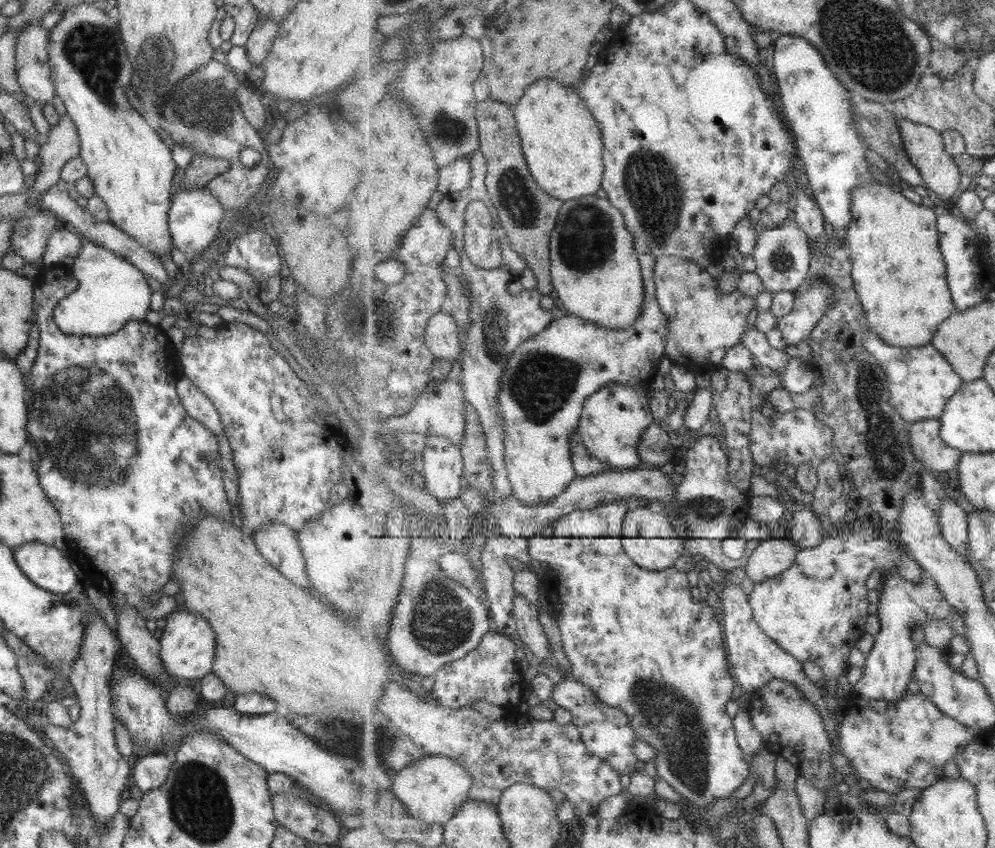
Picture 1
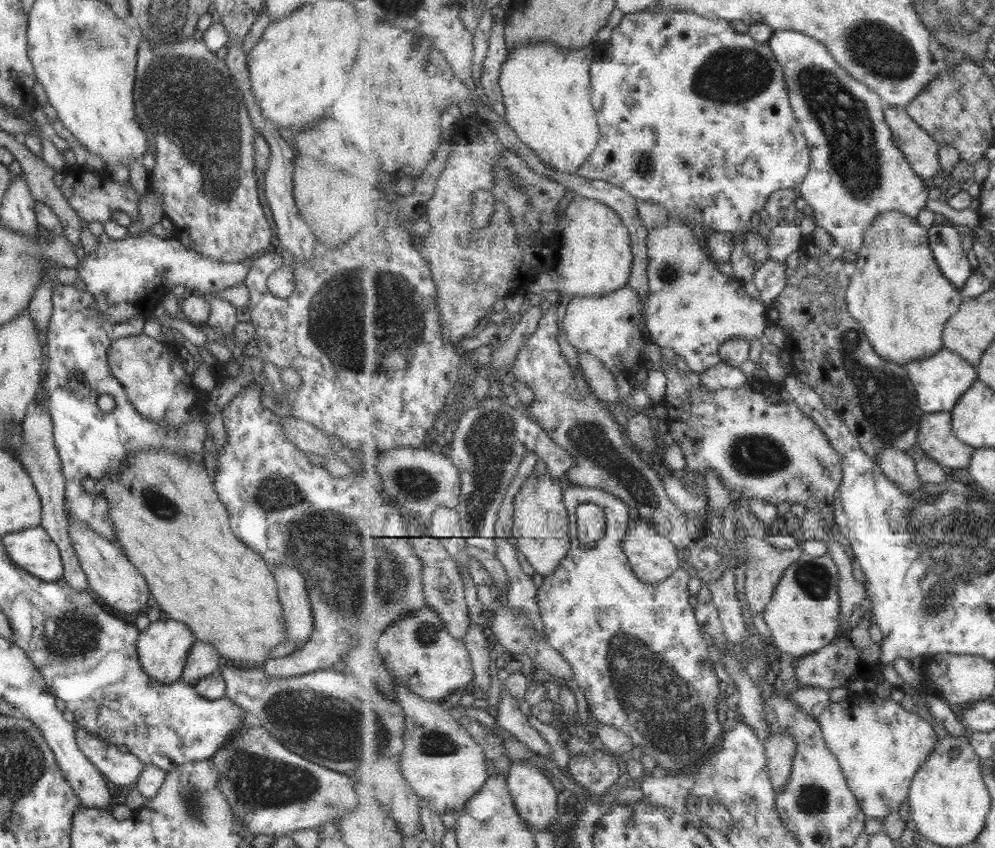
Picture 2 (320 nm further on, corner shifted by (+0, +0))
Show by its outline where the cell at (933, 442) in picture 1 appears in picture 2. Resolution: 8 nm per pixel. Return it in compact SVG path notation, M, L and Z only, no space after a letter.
M925 413L919 423L917 452L951 468L971 465L975 448L961 442L954 434L952 413Z

